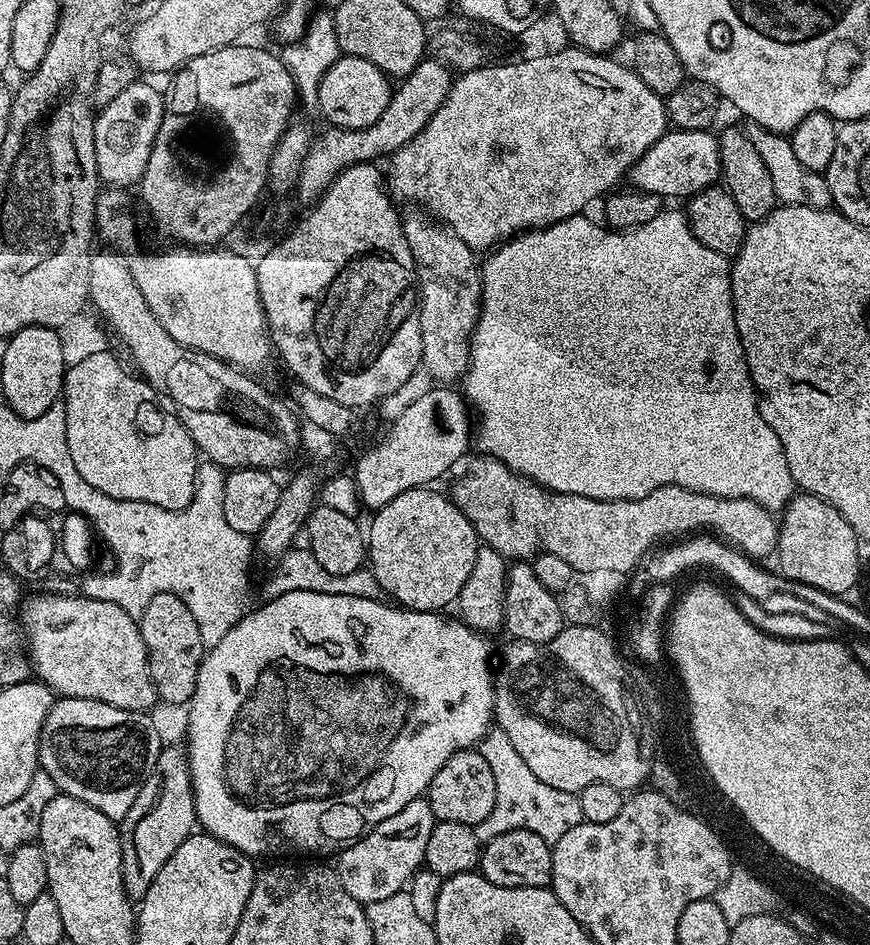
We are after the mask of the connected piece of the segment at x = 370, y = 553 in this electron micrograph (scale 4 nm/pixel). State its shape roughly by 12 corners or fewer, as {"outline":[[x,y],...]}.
{"outline":[[447,495],[375,509],[366,560],[399,607],[455,605],[482,547]]}

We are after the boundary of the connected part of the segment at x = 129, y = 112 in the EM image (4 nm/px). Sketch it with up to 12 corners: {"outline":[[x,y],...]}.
{"outline":[[126,86],[95,113],[96,174],[128,190],[144,177],[166,100]]}

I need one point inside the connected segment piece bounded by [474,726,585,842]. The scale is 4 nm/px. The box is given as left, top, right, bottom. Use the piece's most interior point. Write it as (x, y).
(522, 801)

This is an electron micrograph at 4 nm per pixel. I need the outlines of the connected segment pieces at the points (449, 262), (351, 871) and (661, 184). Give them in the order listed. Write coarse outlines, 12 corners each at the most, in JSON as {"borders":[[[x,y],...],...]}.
{"borders":[[[405,215],[416,260],[420,363],[468,370],[480,317],[477,253],[435,219]],[[427,799],[402,806],[334,861],[367,906],[423,865],[437,822]],[[669,130],[628,171],[631,187],[691,198],[721,179],[720,141]]]}

